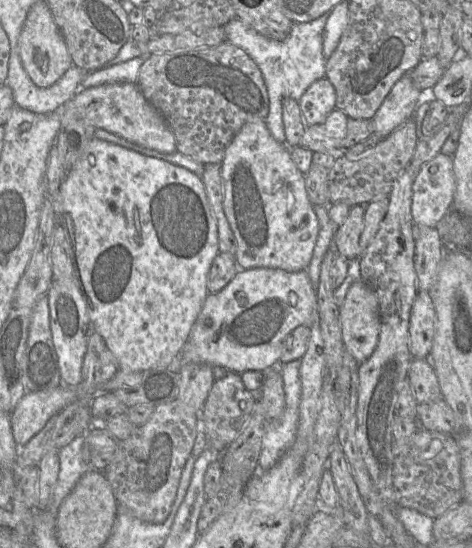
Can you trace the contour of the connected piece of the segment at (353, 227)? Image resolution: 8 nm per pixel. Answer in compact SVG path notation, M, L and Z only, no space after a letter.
M365 206L351 207L344 223L336 228L334 250L348 261L358 260L361 256L359 239L364 230Z

